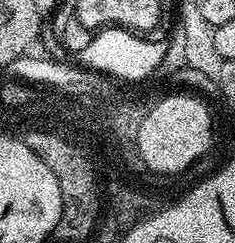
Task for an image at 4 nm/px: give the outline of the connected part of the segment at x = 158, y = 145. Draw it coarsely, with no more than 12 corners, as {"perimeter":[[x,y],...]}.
{"perimeter":[[179,93],[141,128],[141,151],[173,177],[214,141],[203,100]]}

